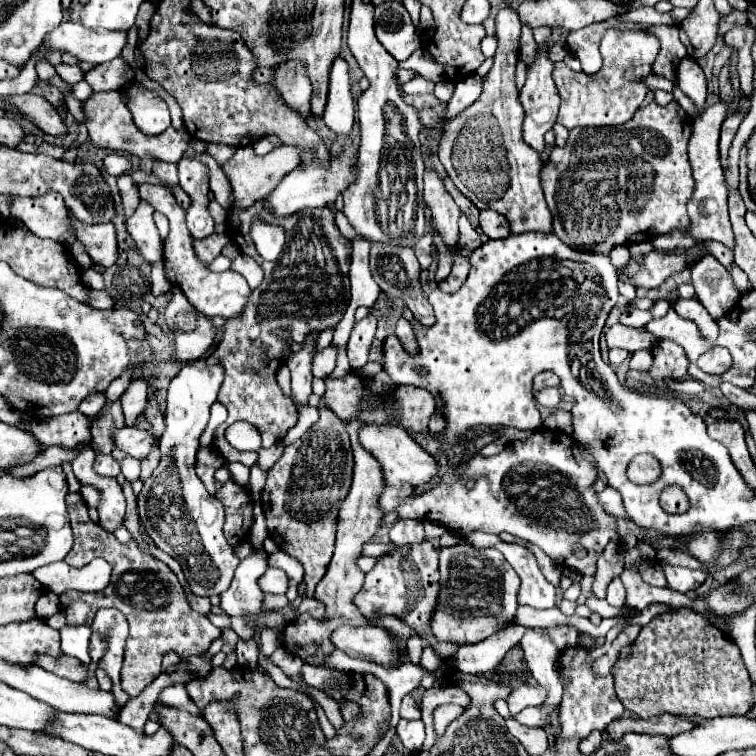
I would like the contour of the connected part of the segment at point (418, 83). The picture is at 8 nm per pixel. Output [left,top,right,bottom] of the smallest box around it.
[401,75,435,95]

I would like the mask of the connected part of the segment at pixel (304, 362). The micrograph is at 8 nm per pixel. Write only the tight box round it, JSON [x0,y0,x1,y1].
[287,331,317,413]

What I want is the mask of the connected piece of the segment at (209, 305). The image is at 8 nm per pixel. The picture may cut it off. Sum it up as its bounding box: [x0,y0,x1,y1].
[139,185,251,319]

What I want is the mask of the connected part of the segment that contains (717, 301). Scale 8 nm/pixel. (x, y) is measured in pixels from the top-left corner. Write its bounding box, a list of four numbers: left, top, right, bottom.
[691,255,741,319]

